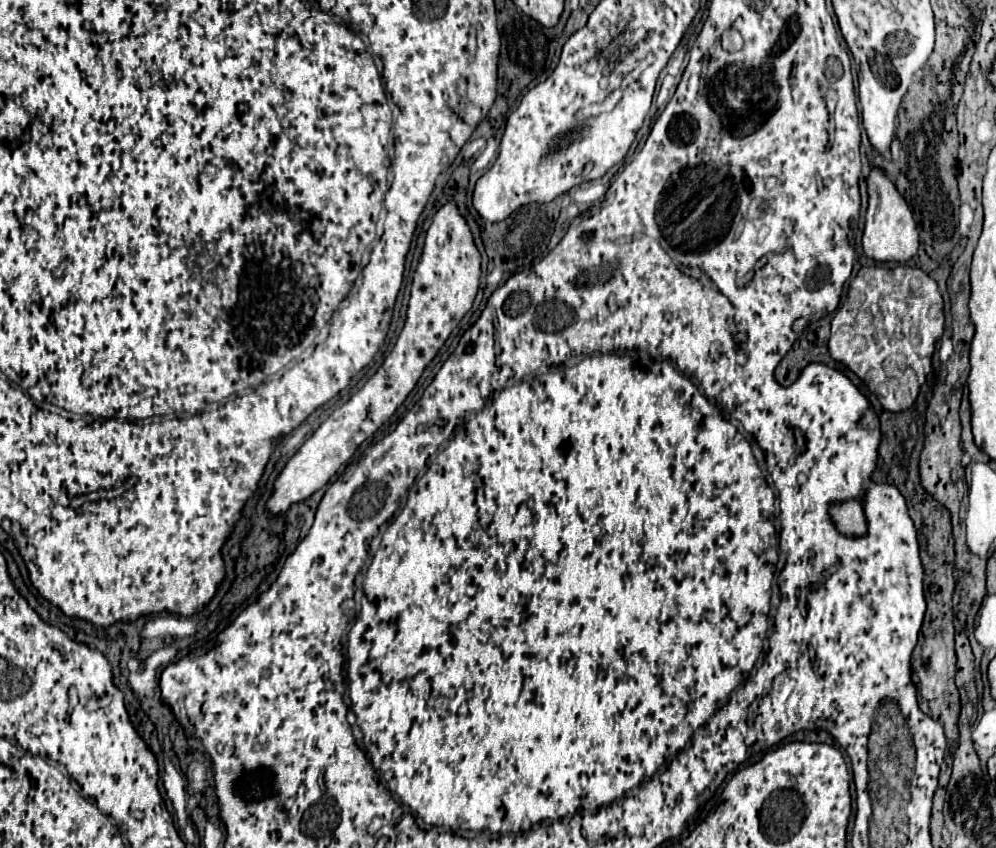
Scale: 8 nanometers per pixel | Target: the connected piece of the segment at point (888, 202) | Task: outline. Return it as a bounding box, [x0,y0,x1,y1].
[863,168,919,262]

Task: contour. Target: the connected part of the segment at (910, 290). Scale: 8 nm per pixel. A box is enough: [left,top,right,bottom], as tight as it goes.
[829,266,943,412]

